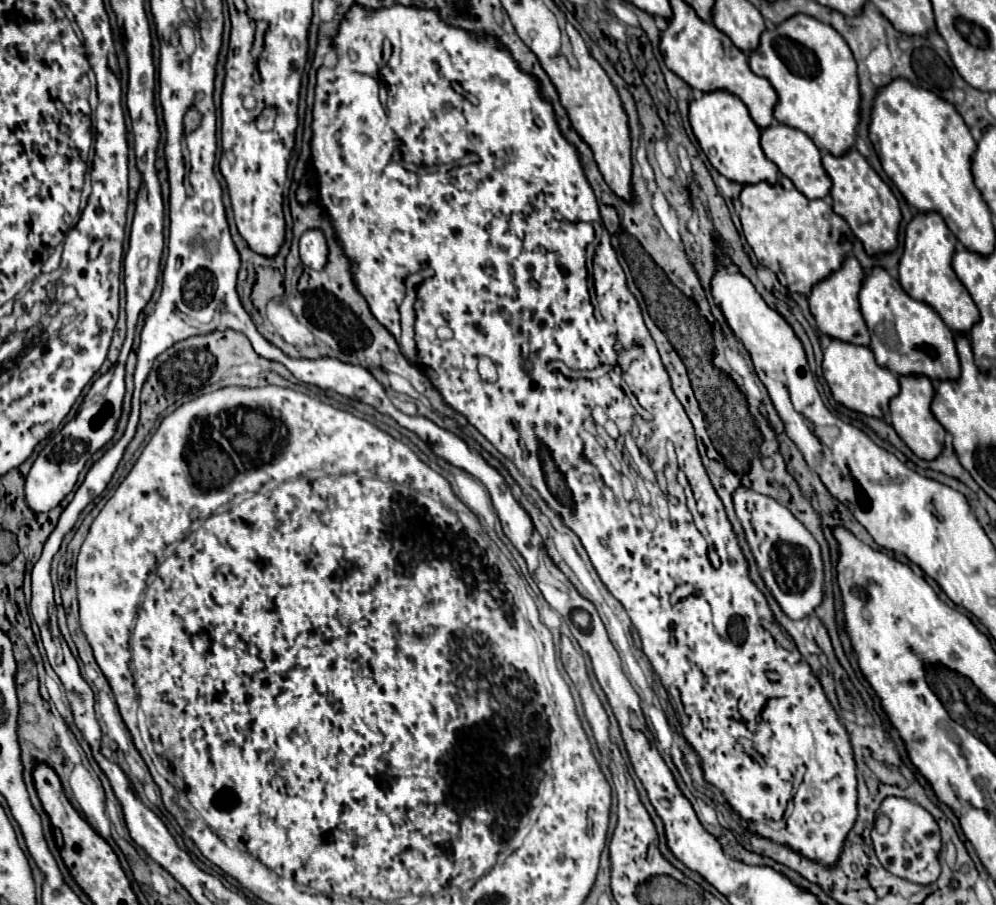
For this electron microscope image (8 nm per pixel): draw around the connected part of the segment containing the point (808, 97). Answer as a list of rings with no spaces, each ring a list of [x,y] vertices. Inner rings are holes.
[[[795,15],[783,21],[781,25],[775,25],[773,29],[765,29],[765,33],[761,35],[759,49],[749,55],[749,65],[755,75],[769,79],[769,83],[777,91],[779,103],[775,107],[775,119],[779,123],[807,133],[821,151],[827,151],[835,157],[845,155],[855,147],[857,125],[861,121],[857,65],[853,53],[849,51],[849,45],[845,43],[845,39],[841,39],[841,35],[837,35],[837,31],[833,31],[833,27],[809,15]]]

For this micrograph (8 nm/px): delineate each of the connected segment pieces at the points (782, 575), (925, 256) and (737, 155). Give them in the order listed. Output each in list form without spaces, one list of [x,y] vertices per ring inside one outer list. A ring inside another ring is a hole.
[[[749,487],[735,489],[733,505],[763,581],[777,599],[779,607],[789,619],[803,619],[805,615],[811,615],[813,609],[823,601],[821,549],[813,535],[803,527],[801,521],[793,517],[793,513],[787,507],[783,507],[771,497],[755,493]],[[773,579],[777,583],[777,589],[773,589]]]
[[[933,211],[919,213],[907,227],[903,257],[899,261],[899,283],[909,297],[933,307],[951,331],[957,331],[959,335],[967,335],[967,331],[977,323],[979,311],[951,267],[955,249],[957,249],[957,239],[945,225],[943,217]]]
[[[727,91],[705,93],[701,99],[695,99],[691,103],[689,121],[709,163],[729,181],[735,181],[739,185],[751,185],[759,181],[773,185],[777,181],[779,171],[777,167],[773,167],[773,163],[769,163],[769,159],[765,159],[765,153],[759,145],[761,129],[755,125],[745,103],[739,97]]]

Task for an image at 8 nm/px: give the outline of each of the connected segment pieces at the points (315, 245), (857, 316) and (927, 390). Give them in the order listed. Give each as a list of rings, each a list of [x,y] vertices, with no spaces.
[[[321,229],[305,231],[301,241],[299,241],[299,253],[301,253],[301,261],[307,267],[321,271],[321,267],[325,267],[327,257],[329,257],[329,247],[327,247],[325,233]]]
[[[849,255],[839,271],[831,273],[827,279],[819,281],[813,287],[813,291],[809,295],[809,307],[811,307],[811,313],[813,313],[821,333],[825,333],[833,339],[845,339],[845,343],[857,343],[857,345],[867,347],[869,331],[867,331],[867,325],[865,325],[861,309],[859,309],[859,301],[857,301],[857,293],[861,289],[863,277],[865,275],[863,275],[859,261],[853,255]]]
[[[899,377],[901,391],[891,399],[891,423],[901,441],[919,457],[919,459],[935,459],[943,451],[945,429],[931,413],[931,401],[935,395],[935,387],[927,377]]]

